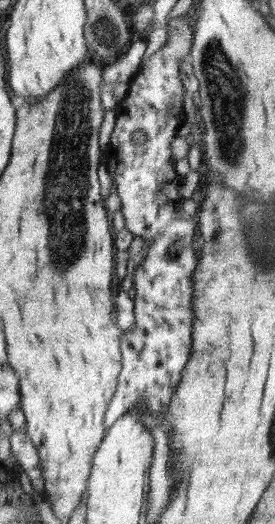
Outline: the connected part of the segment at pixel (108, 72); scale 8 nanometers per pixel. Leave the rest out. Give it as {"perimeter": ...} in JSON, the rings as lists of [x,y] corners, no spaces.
{"perimeter":[[[132,32],[130,49],[126,54],[122,54],[117,61],[102,68],[101,106],[103,108],[116,110],[119,107],[119,101],[111,94],[113,84],[120,82],[129,84],[140,71],[145,44],[145,39],[136,39],[136,34]]]}

